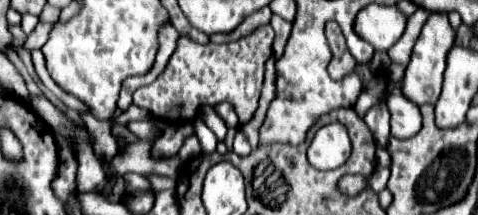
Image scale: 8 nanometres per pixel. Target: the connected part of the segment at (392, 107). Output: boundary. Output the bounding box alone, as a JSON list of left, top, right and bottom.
[387,65,421,139]

